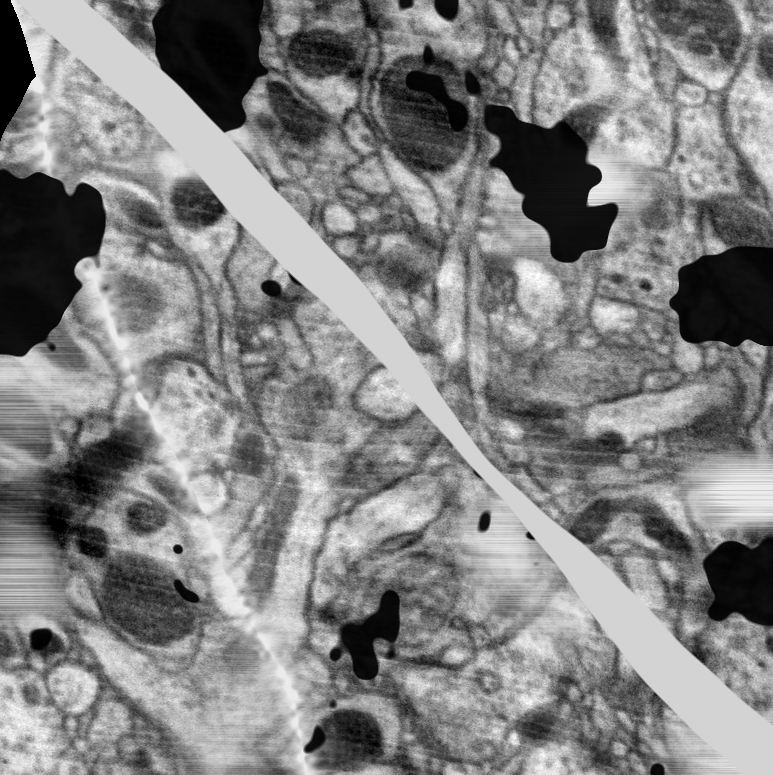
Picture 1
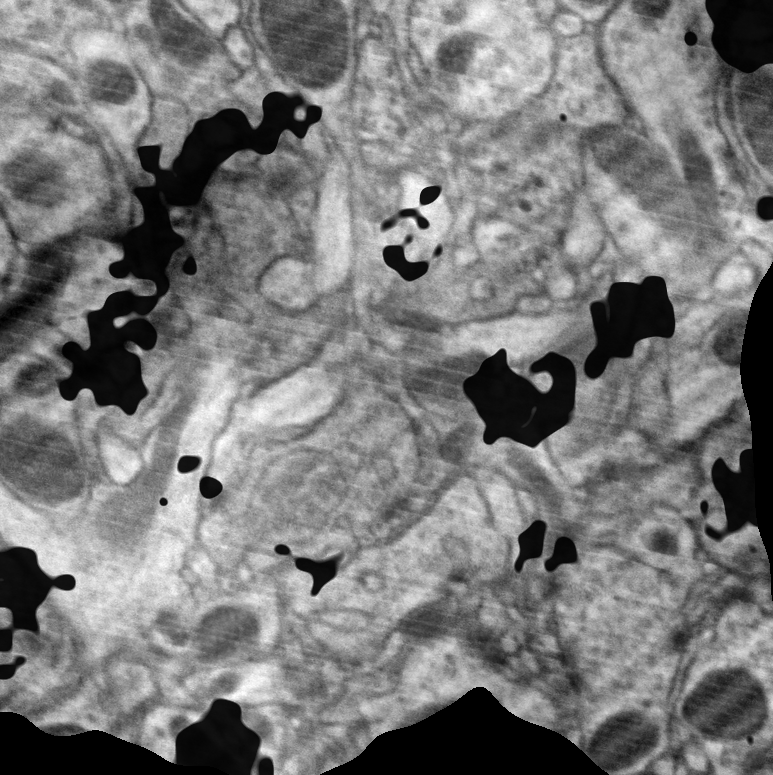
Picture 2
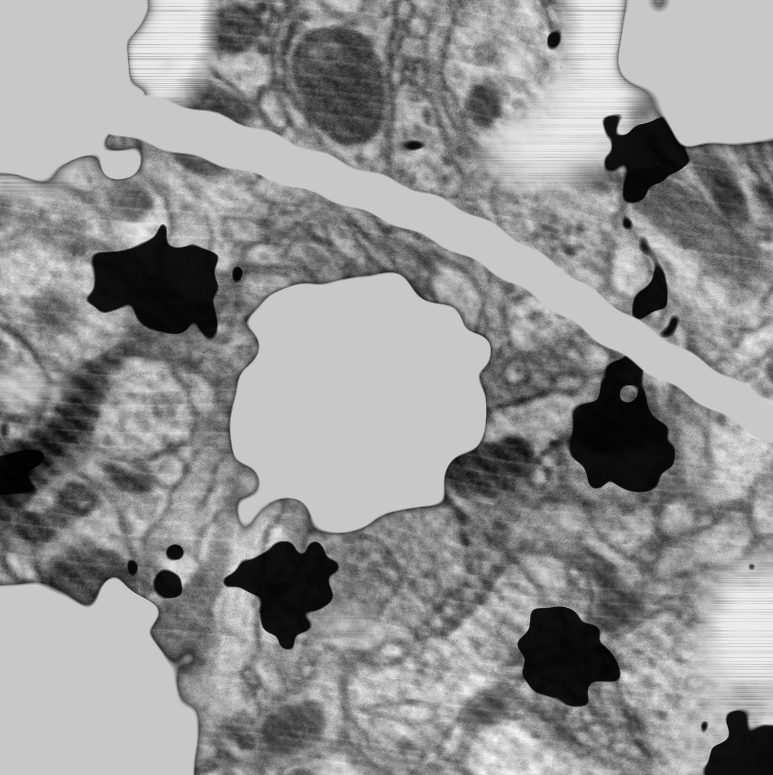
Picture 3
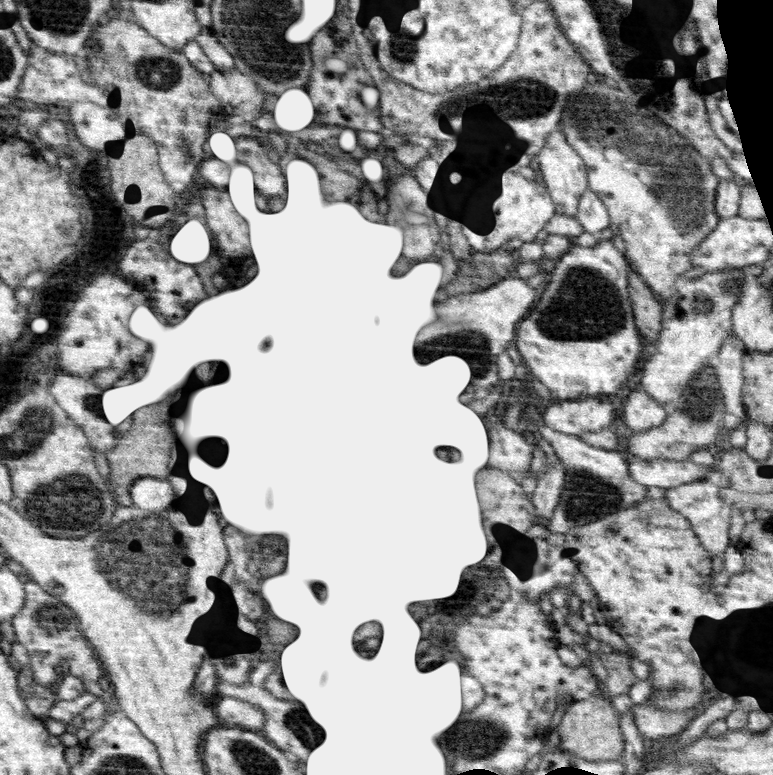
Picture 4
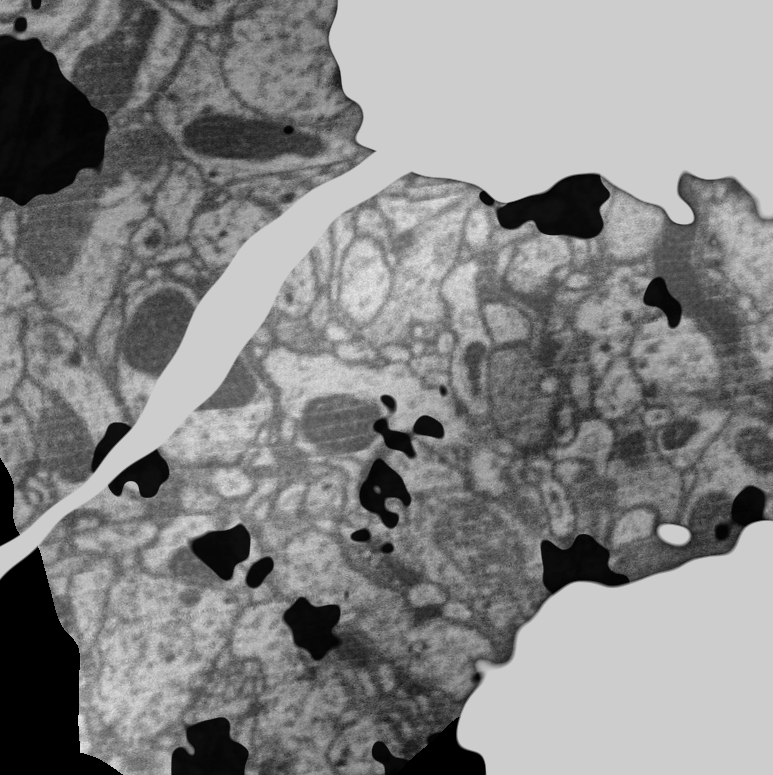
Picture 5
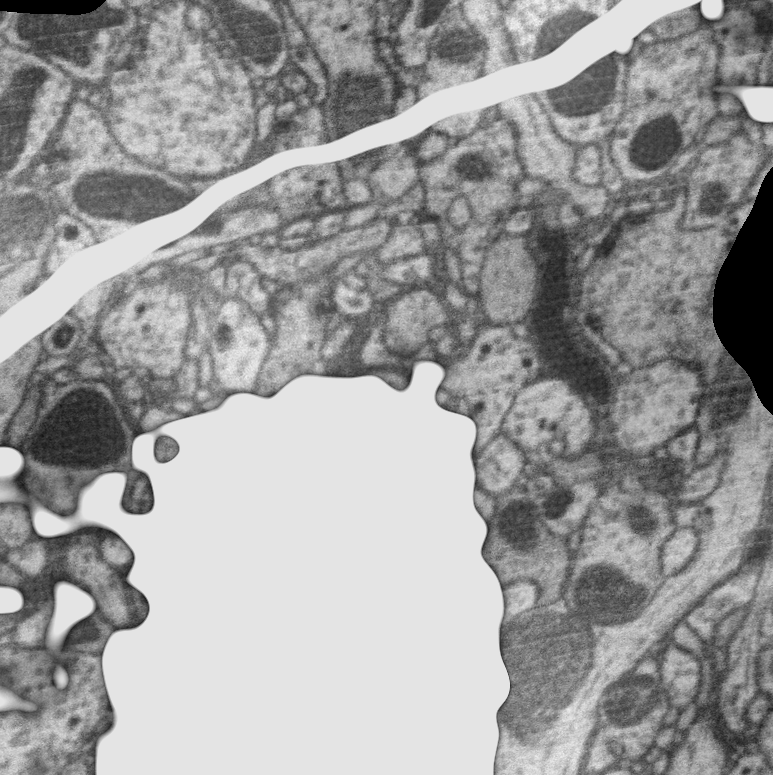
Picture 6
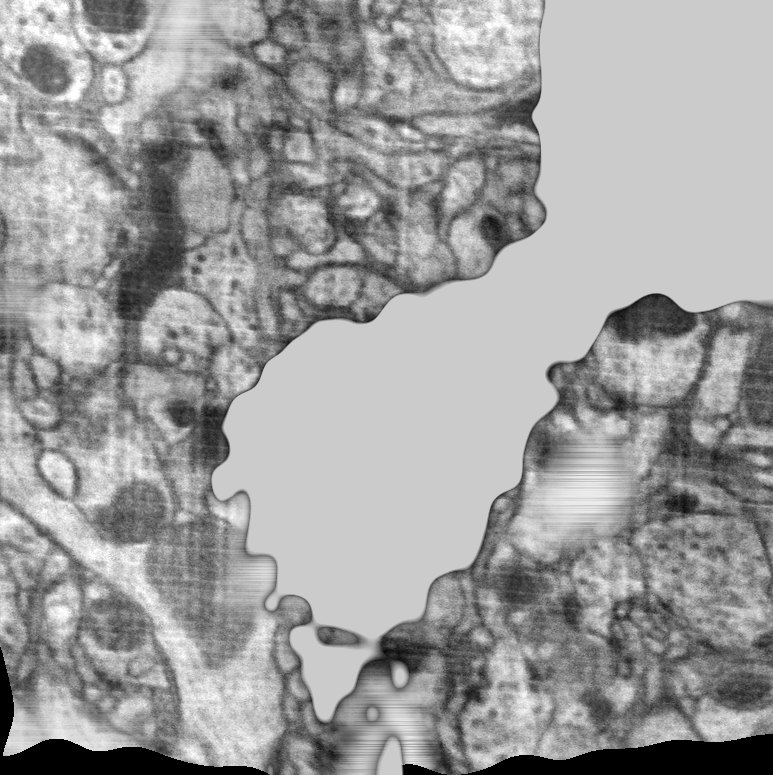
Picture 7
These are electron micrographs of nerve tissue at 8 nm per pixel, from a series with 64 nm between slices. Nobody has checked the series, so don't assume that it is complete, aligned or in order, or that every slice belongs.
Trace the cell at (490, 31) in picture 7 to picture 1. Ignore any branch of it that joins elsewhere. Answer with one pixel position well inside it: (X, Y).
(594, 94)

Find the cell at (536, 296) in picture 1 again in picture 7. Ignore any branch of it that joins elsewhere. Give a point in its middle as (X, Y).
(480, 239)

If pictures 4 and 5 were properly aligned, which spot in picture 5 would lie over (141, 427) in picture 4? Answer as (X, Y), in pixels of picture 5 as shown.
(646, 455)

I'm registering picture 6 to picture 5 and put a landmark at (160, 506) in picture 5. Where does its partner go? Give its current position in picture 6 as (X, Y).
(43, 578)

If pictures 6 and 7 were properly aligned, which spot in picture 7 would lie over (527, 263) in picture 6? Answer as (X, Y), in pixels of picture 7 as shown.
(186, 173)

